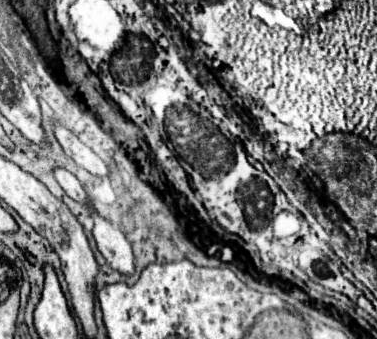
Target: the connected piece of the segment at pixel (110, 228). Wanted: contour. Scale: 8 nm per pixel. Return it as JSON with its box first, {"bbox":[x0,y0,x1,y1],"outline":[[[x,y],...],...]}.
{"bbox":[92,215,134,275],"outline":[[[100,215],[96,217],[96,225],[94,225],[92,233],[96,239],[98,251],[104,255],[108,265],[114,271],[118,271],[120,275],[132,275],[134,273],[134,255],[132,255],[132,247],[126,241],[124,233]]]}

